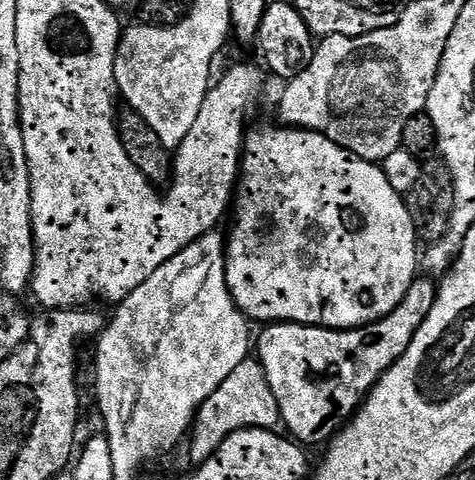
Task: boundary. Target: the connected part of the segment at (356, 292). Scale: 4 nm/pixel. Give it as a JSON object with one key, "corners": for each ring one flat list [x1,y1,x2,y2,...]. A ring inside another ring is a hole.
{"corners":[[265,124,262,128,250,127,245,133,245,147,241,157,241,170,237,177,237,187,231,201,233,225,230,226,229,232,227,231,227,243,225,245,225,273,227,274,227,286,229,287,231,298,237,303,237,309,246,318,253,322,256,322,256,320,265,320,264,323,266,325,288,322,291,324,314,324,317,328,339,328,344,330,347,328,364,328,367,324,374,324,376,320,381,320,387,314,391,314,391,310,395,310,395,306,399,306,399,302,403,302,407,290,419,276,419,241,417,239,417,231,413,225,413,219,409,213,409,205,406,197,402,193,396,192,391,186,391,182,387,182,387,174,381,169,380,163,372,160,360,160,354,152,348,152,343,146,331,142,331,138,327,138,318,132,308,132,306,128,294,128,292,126,280,127,276,128,273,124]]}

